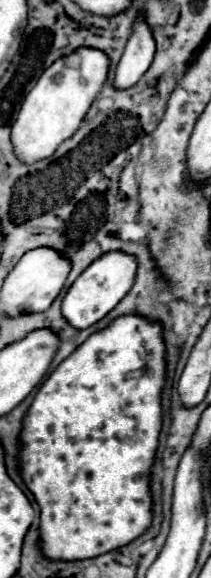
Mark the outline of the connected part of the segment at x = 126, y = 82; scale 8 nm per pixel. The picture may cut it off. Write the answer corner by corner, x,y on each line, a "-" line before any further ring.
138,17
134,23
132,37
128,39
124,55
116,67
114,87
120,91
134,87
138,79
148,71
154,59
154,51
156,51
156,43
154,43
152,31
146,25
144,17

